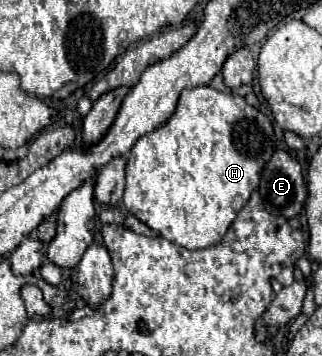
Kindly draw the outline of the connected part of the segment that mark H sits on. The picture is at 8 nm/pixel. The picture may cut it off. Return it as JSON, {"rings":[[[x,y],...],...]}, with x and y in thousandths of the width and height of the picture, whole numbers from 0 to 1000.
{"rings":[[[655,242],[581,247],[562,258],[537,326],[469,376],[438,382],[407,416],[388,466],[394,517],[382,573],[401,601],[550,691],[581,702],[674,691],[767,573],[780,539],[804,522],[804,489],[848,421],[854,376],[842,337],[798,303],[773,298],[748,270],[699,264]]]}

